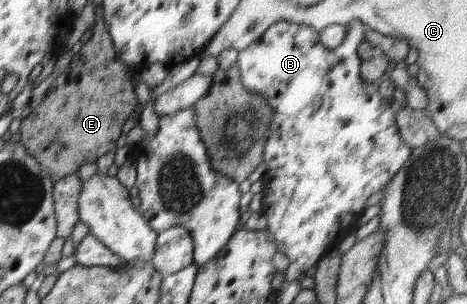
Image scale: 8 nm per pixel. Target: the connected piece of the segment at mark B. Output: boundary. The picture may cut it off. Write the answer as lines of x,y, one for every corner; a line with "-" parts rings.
359,19
352,20
348,24
346,37
344,41
335,48
328,49
320,41
319,32
313,27
305,26
300,23
282,21
273,23
268,29
252,42
248,47
239,50
237,57
237,67
241,76
241,82
252,93
260,94
262,98
268,101
268,105
273,111
273,117
269,125
269,136
261,152
262,161
268,166
262,179
265,181
264,194
266,203
263,205
262,212
266,215
267,229
274,236
273,241
277,245
277,251
283,253
290,260
290,266
284,273
286,282
298,280
312,266
320,262
320,258
330,249
334,249
345,237
356,230
357,223
365,211
366,200
374,193
382,191
386,184
396,175
400,168
410,157
413,148
411,148
399,136
397,121
395,120
395,111
390,107
389,101
379,95
377,86
372,86
362,79
360,69
362,69
362,60
359,58
358,46
365,40
365,24

